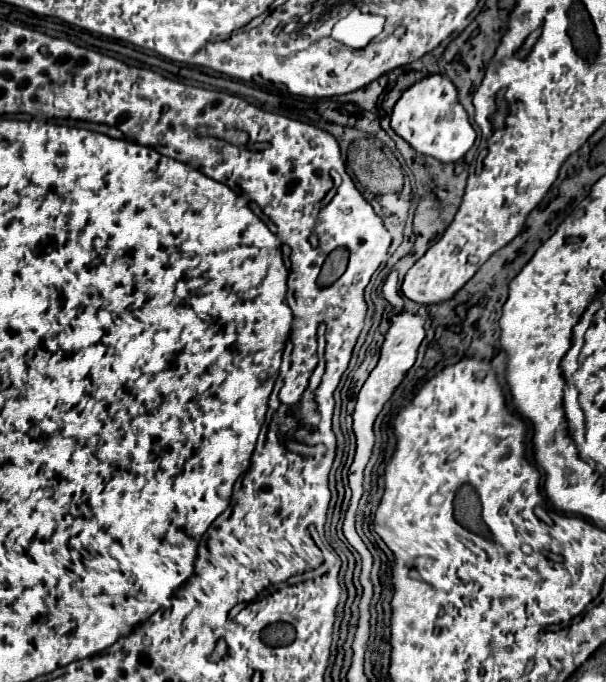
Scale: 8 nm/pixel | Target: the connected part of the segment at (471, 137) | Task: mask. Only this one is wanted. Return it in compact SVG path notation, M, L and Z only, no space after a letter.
M441 74L427 76L403 92L393 108L391 128L419 154L437 158L443 164L463 160L475 144L475 130L469 124L465 108L457 100L457 90L453 82Z

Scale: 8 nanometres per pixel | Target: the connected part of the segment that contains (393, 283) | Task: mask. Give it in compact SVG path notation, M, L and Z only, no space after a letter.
M395 270L389 274L389 278L387 278L385 286L383 286L383 296L385 296L397 310L403 306L403 300L401 300L401 296L399 296L399 288L397 288L397 272L395 272Z

